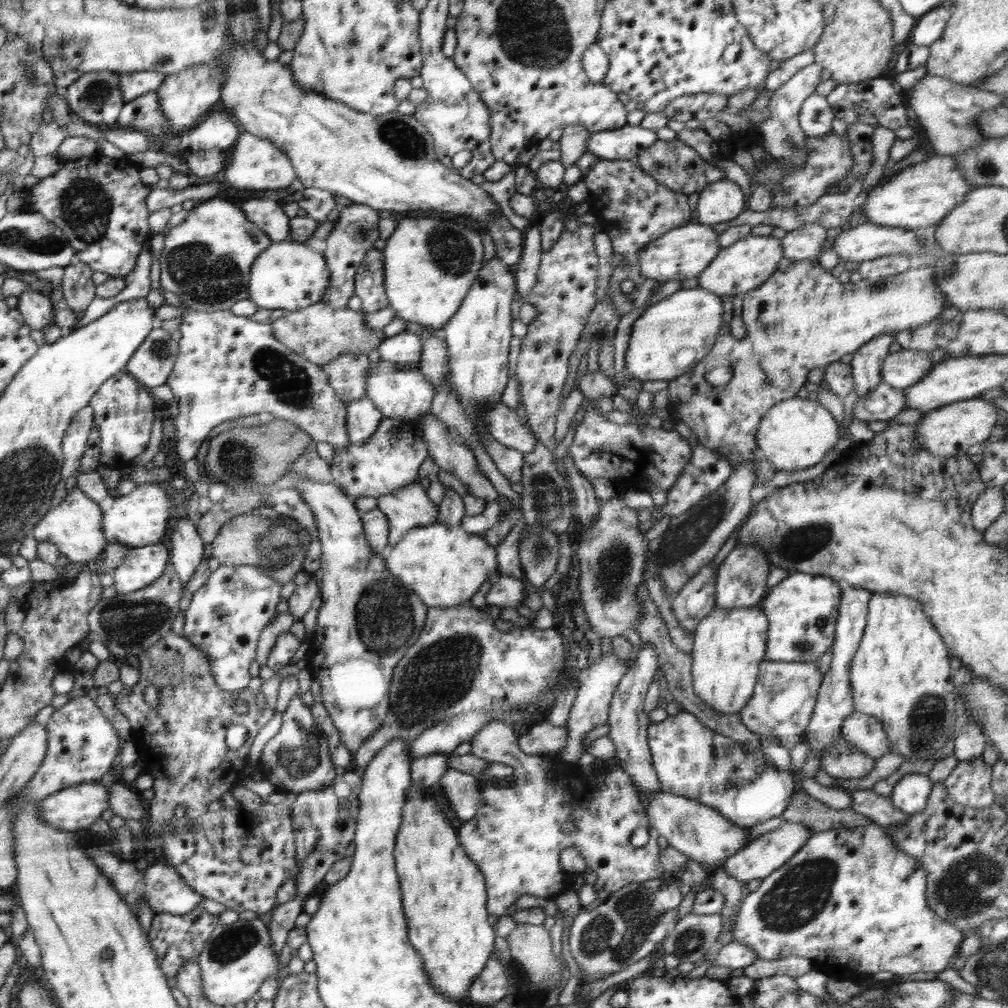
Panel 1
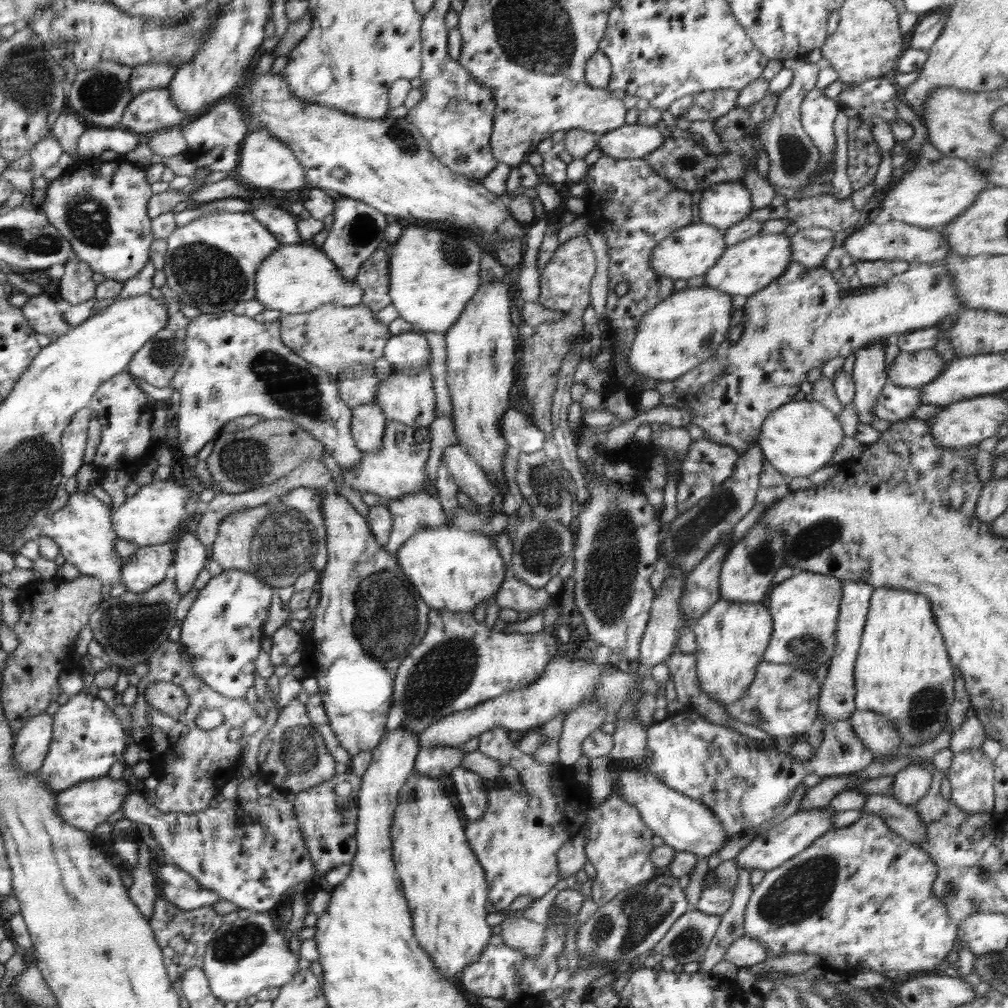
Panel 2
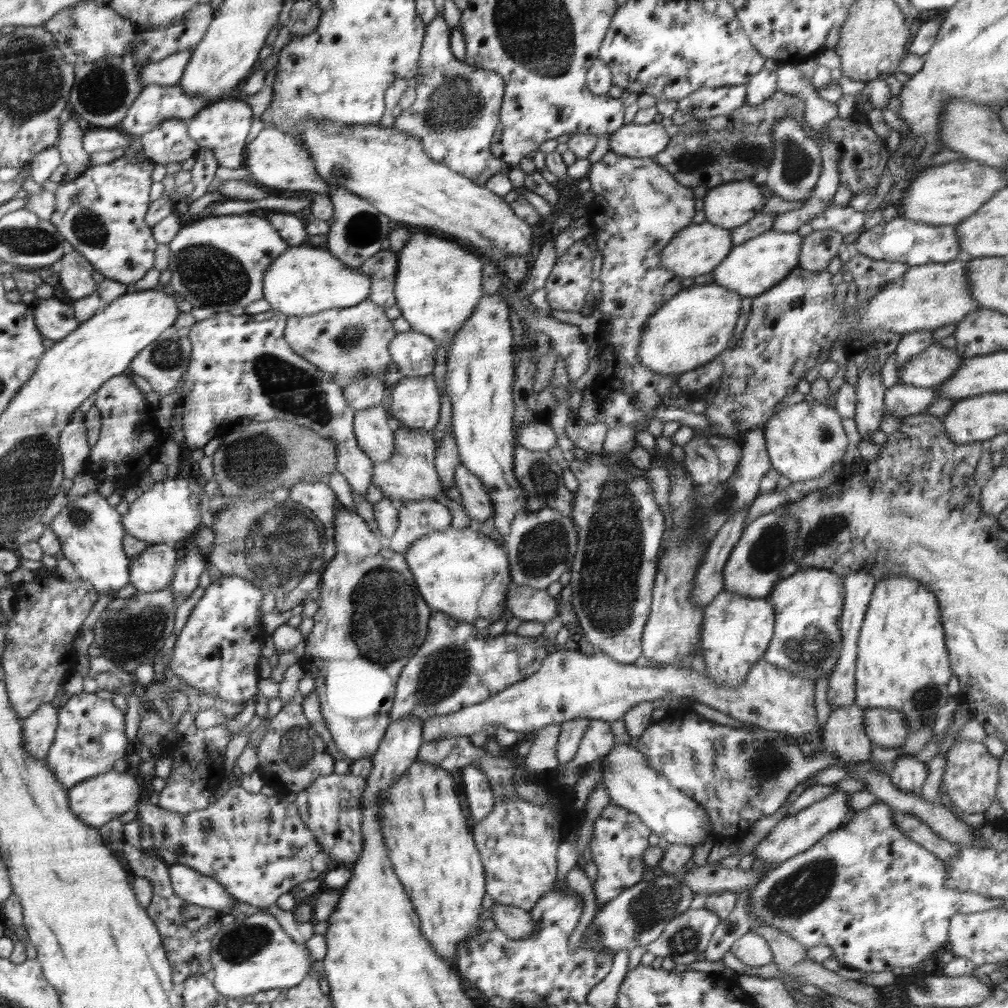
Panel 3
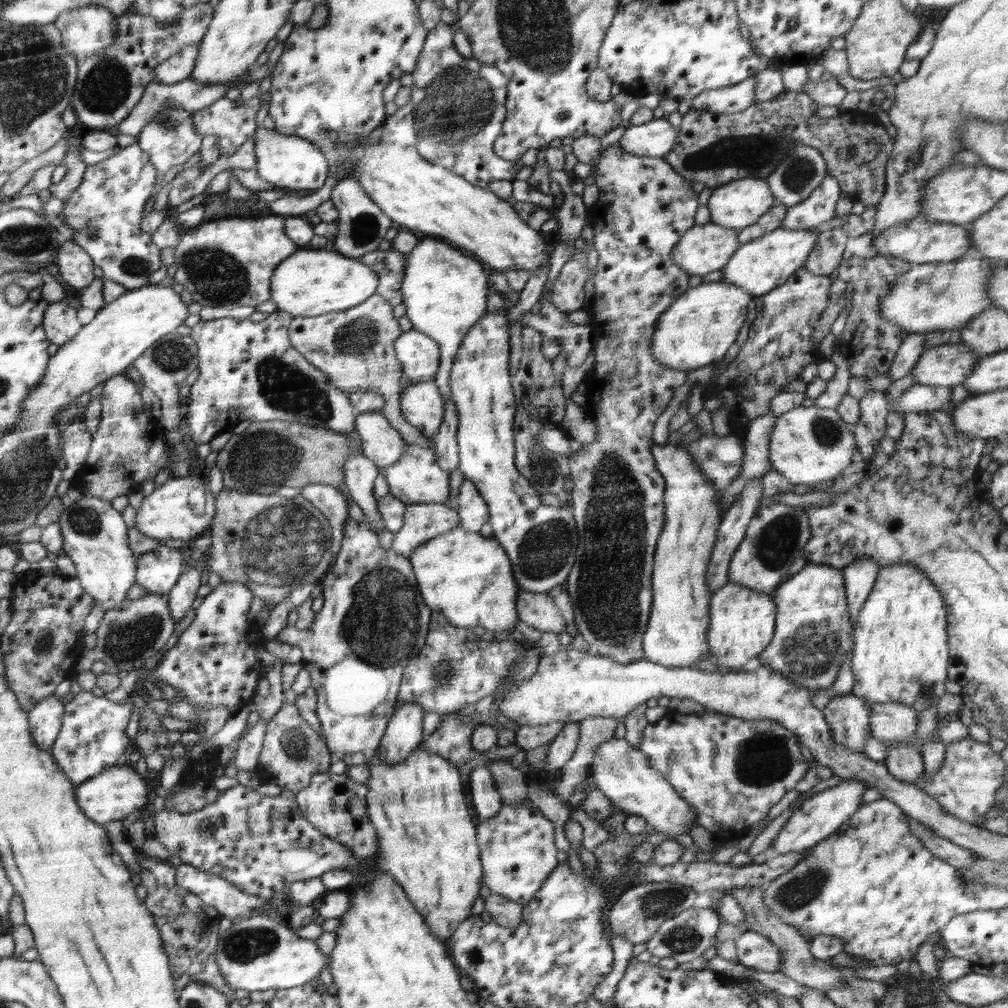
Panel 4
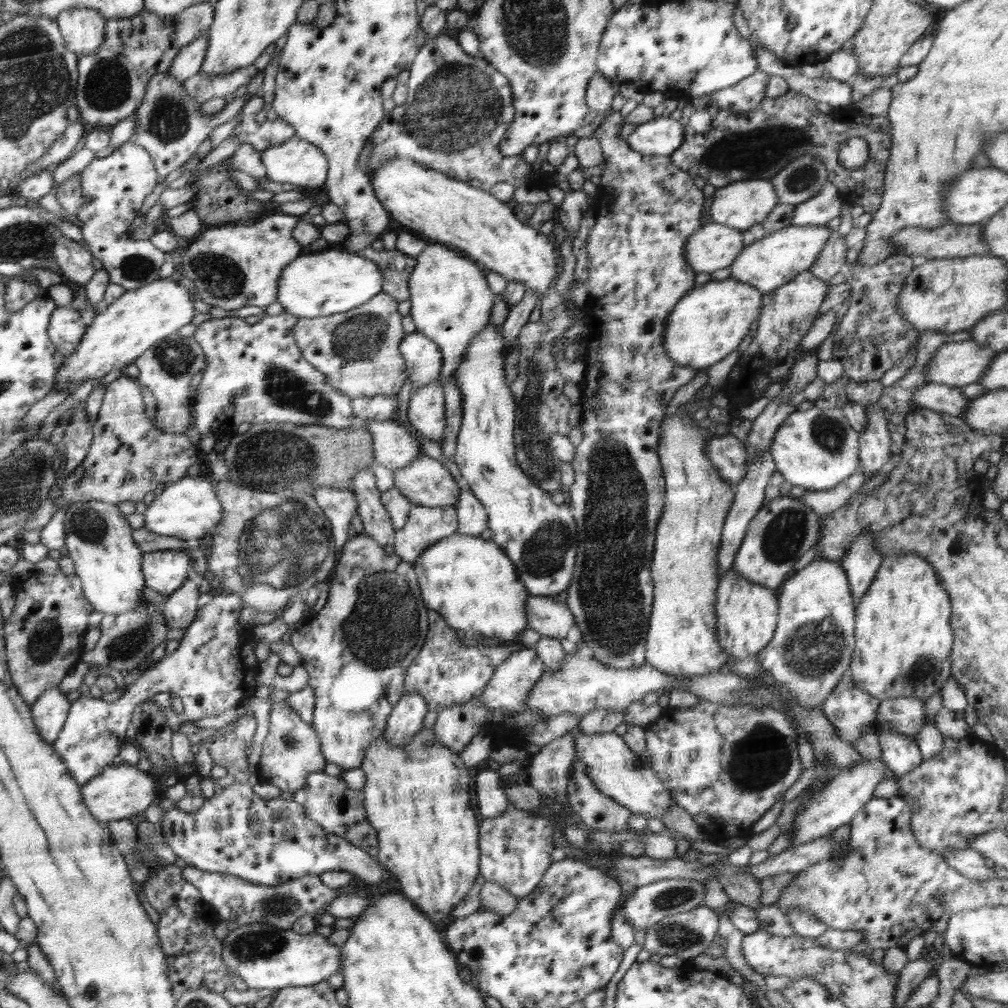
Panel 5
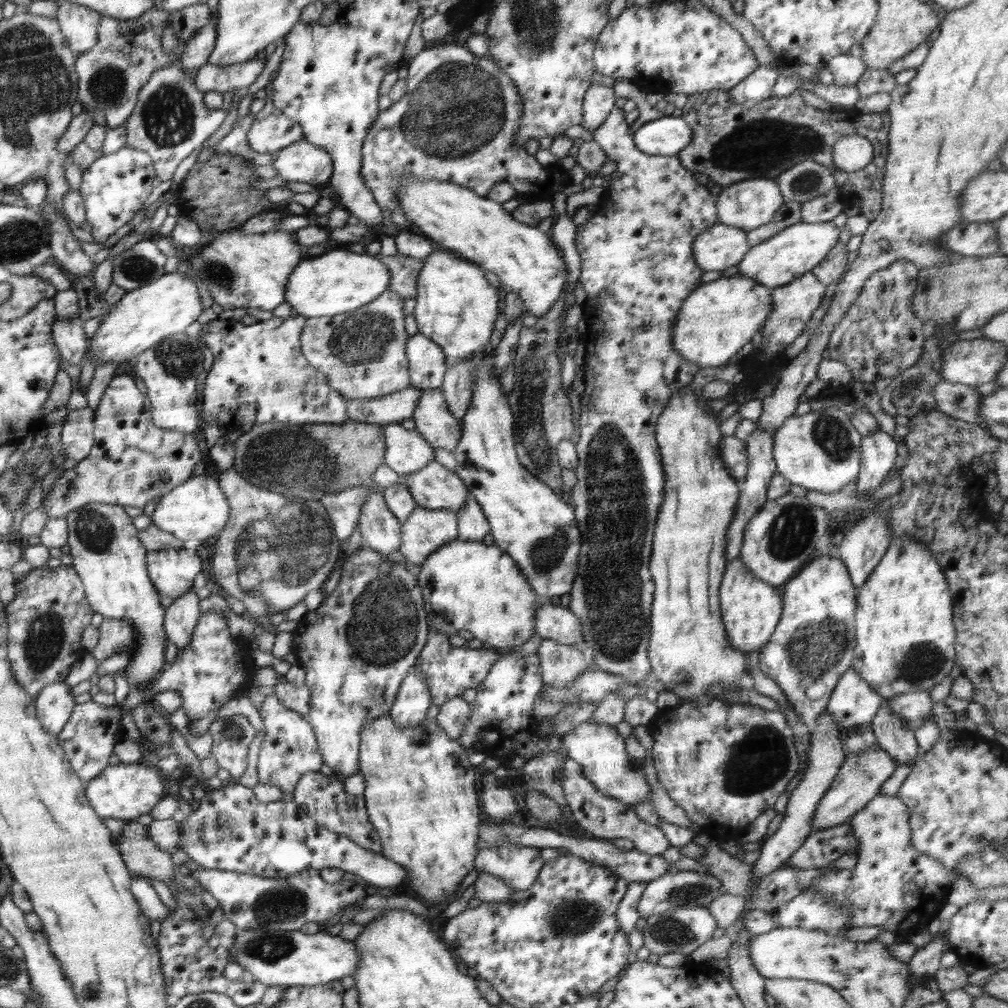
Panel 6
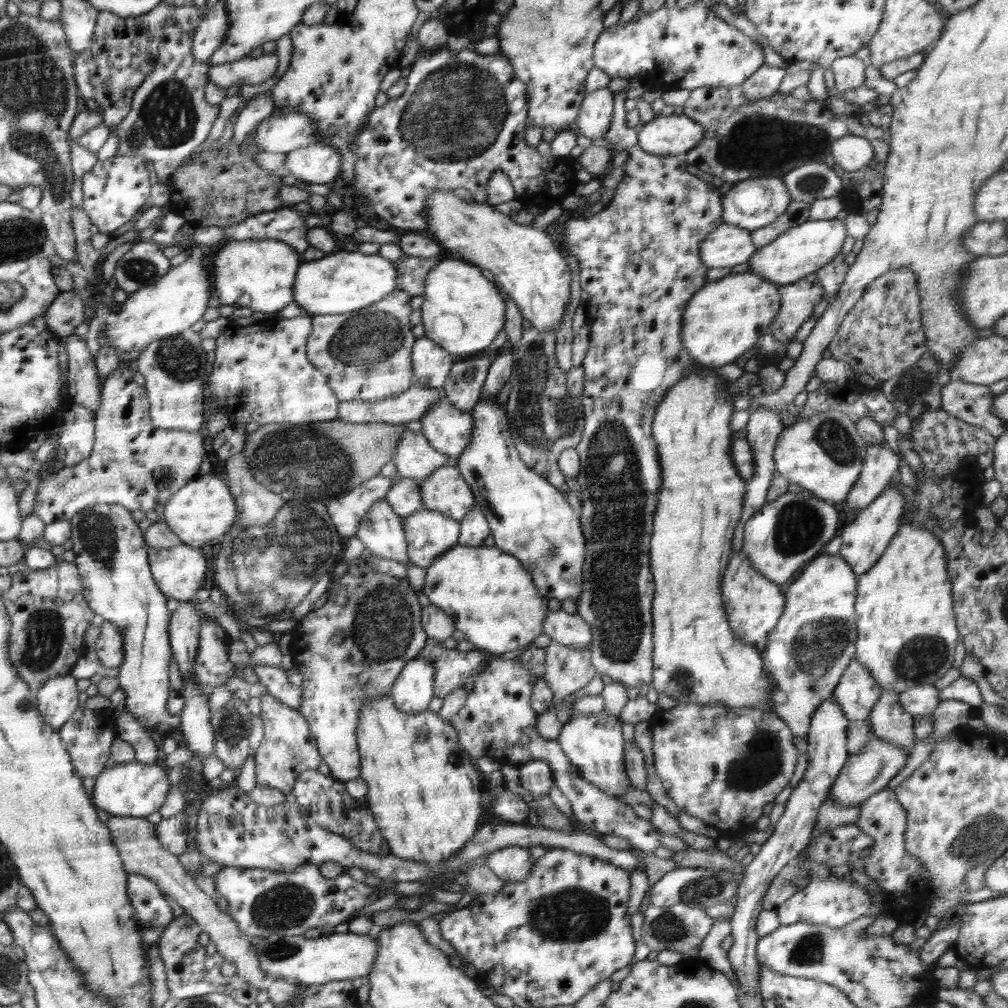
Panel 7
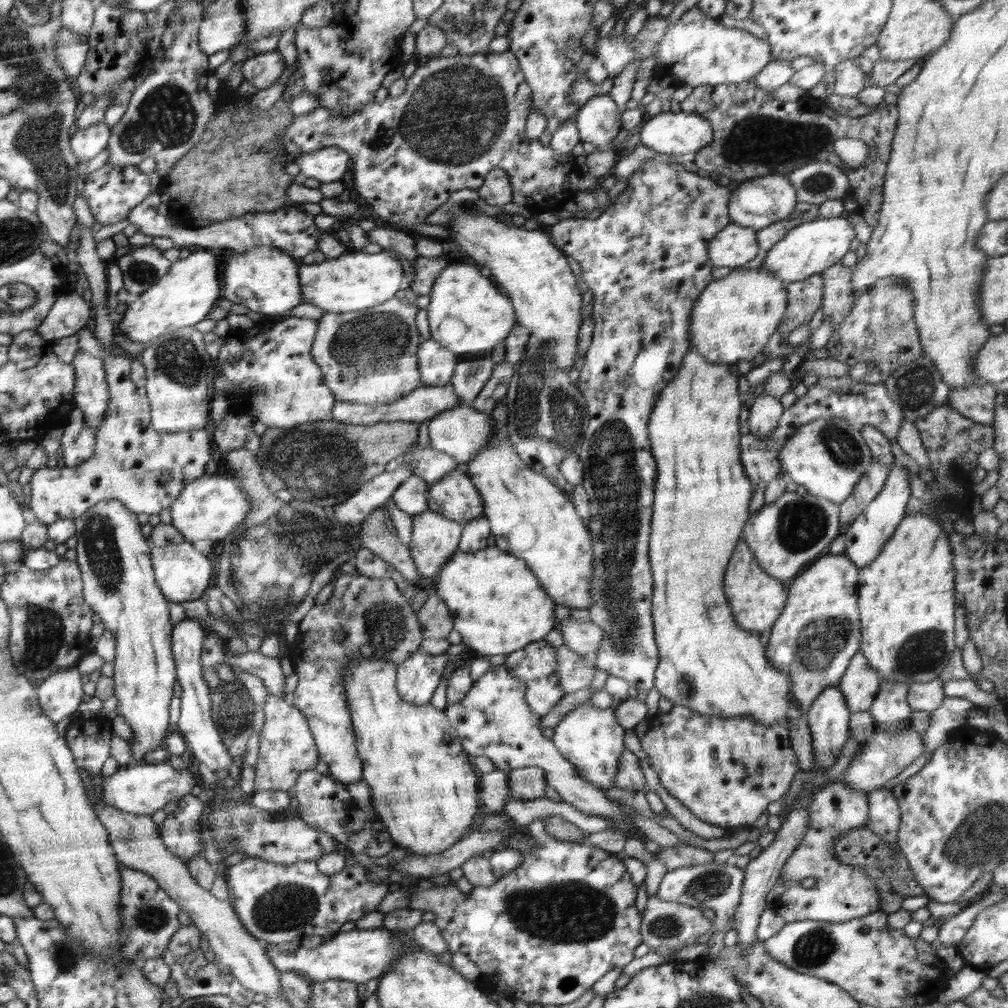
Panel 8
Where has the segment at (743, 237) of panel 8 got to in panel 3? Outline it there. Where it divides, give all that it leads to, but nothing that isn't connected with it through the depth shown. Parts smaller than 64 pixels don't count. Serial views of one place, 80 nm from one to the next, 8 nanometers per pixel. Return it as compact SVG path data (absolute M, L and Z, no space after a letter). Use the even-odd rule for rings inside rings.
M708 221L692 223L678 231L666 244L661 252L661 267L683 278L708 274L729 255L733 248L731 229L719 227Z

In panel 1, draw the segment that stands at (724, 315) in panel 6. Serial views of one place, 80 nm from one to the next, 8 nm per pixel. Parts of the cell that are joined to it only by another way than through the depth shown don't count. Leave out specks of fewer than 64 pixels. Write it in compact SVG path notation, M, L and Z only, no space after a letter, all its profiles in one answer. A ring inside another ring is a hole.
M704 288L680 289L650 305L633 323L624 356L632 378L671 381L696 366L712 350L722 323L722 296Z

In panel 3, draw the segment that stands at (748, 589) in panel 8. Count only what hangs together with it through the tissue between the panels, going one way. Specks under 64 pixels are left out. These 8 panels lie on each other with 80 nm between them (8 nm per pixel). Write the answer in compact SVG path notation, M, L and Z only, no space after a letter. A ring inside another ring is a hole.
M723 590L704 608L703 615L700 654L704 658L705 674L720 686L742 684L772 641L775 626L773 604L767 597L752 598Z

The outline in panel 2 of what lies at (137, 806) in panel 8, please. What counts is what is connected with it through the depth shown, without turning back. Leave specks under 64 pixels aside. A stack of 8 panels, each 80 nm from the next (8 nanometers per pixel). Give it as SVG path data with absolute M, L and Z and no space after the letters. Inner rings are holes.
M104 776L102 779L88 780L83 784L67 788L65 791L57 792L57 814L76 828L93 831L112 812L120 810L125 802L125 796L132 793L130 786L124 782L126 779L126 777L123 777L116 782L108 776Z

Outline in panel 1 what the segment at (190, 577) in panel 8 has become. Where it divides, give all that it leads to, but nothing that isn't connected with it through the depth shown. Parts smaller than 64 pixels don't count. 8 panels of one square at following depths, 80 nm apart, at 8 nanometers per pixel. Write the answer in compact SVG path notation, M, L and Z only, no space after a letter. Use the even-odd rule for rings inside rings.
M163 543L130 548L124 562L113 571L115 589L129 594L156 583L162 577L168 558L172 558L172 552Z

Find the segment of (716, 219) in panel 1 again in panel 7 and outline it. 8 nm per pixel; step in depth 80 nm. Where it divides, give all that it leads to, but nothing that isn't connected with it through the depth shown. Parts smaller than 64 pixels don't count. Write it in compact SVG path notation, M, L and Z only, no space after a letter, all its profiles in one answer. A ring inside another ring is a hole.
M760 177L758 180L743 180L723 194L722 220L724 223L755 231L773 223L790 204L791 198L781 177Z

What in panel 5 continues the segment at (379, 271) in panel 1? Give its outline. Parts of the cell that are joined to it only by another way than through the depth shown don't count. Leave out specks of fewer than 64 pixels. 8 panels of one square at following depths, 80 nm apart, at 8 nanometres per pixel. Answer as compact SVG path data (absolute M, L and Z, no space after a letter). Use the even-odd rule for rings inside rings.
M370 248L360 250L358 255L374 261L382 271L382 290L398 303L409 300L408 281L416 264L415 257L402 254L399 250L378 251Z

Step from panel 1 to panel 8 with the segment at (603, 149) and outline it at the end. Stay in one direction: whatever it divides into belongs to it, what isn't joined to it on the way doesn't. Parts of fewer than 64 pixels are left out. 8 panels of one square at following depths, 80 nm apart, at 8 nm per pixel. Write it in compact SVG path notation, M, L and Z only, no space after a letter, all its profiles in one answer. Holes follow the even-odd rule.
M692 112L658 113L654 116L647 116L641 124L640 142L652 149L652 151L671 156L673 159L686 158L706 148L713 139L713 130L709 120Z

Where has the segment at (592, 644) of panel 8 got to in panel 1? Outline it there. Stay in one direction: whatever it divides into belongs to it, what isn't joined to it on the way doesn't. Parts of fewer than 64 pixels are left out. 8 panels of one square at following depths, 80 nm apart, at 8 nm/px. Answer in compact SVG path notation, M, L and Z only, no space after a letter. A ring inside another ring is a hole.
M499 576L486 594L487 605L497 605L498 607L517 608L519 604L526 604L524 598L524 579L512 578L512 576Z

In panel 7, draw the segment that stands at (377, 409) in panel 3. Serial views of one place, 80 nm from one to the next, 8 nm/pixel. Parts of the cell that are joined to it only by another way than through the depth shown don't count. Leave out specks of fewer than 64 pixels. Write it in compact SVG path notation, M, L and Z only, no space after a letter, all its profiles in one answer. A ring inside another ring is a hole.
M401 432L398 446L391 458L399 476L425 479L446 464L447 455L430 446L421 432Z

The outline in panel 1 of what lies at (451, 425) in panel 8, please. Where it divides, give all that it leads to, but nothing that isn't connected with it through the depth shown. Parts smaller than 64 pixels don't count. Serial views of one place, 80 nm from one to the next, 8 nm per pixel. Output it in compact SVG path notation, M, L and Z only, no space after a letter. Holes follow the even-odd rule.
M386 361L372 363L369 366L365 397L380 409L384 417L419 423L423 416L430 412L434 395L433 385L419 370L400 368L398 364Z

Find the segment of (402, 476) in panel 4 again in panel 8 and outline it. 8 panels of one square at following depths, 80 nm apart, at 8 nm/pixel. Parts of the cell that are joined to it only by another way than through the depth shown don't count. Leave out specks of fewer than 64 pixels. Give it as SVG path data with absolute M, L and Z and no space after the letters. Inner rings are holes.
M461 468L429 486L428 509L462 526L470 520L484 518L484 501Z

